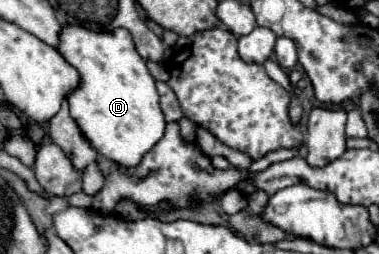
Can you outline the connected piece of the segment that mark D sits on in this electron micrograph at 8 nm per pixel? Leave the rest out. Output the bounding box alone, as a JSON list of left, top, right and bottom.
[57,23,165,167]

